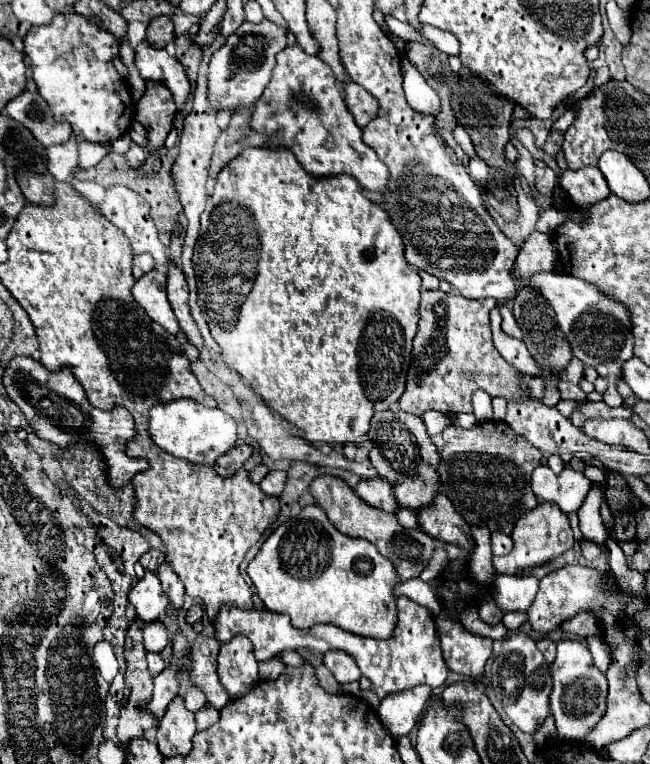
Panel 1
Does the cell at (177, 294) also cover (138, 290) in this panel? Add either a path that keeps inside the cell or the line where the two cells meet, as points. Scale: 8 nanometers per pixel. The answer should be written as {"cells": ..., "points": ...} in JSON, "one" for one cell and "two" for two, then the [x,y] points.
{"cells":"two","points":[[167,274],[167,297],[170,301],[170,304],[172,305],[172,310],[174,311],[176,318],[178,319],[181,328],[181,334]]}

